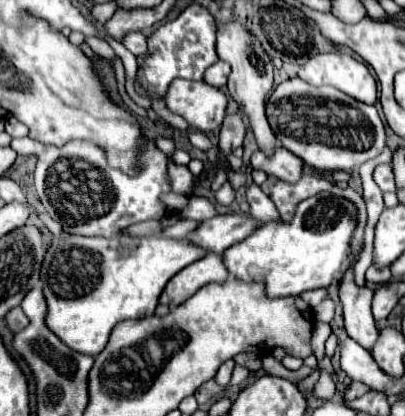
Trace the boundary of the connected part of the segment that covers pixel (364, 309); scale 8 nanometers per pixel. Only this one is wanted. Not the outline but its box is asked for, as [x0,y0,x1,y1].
[340,266,380,350]

